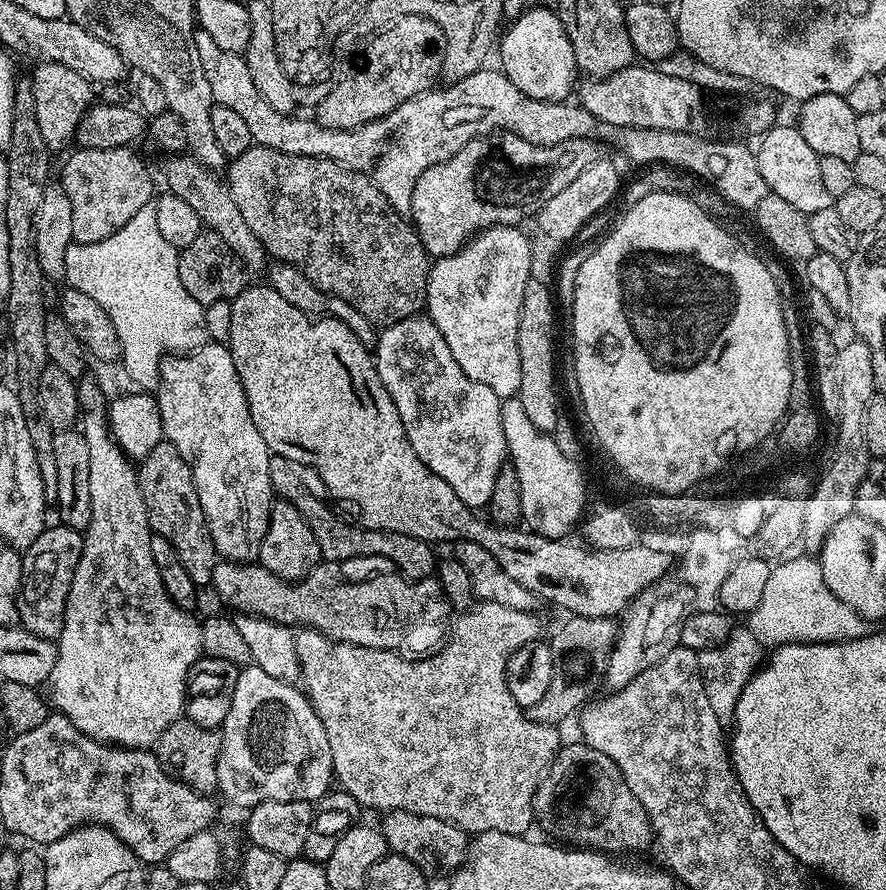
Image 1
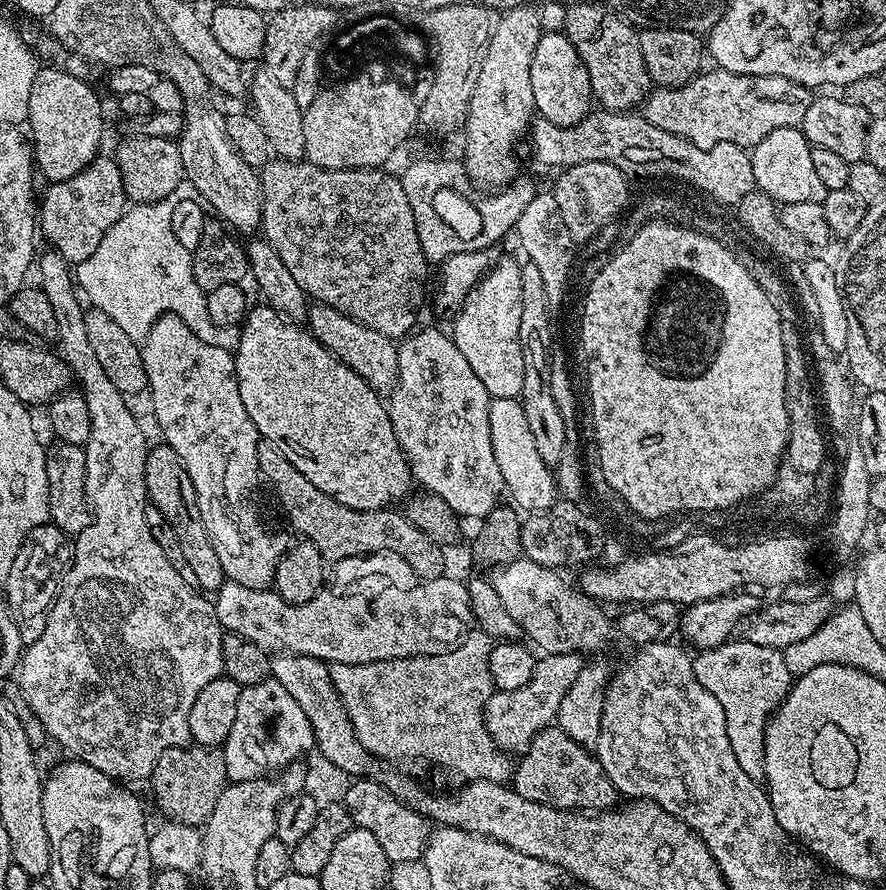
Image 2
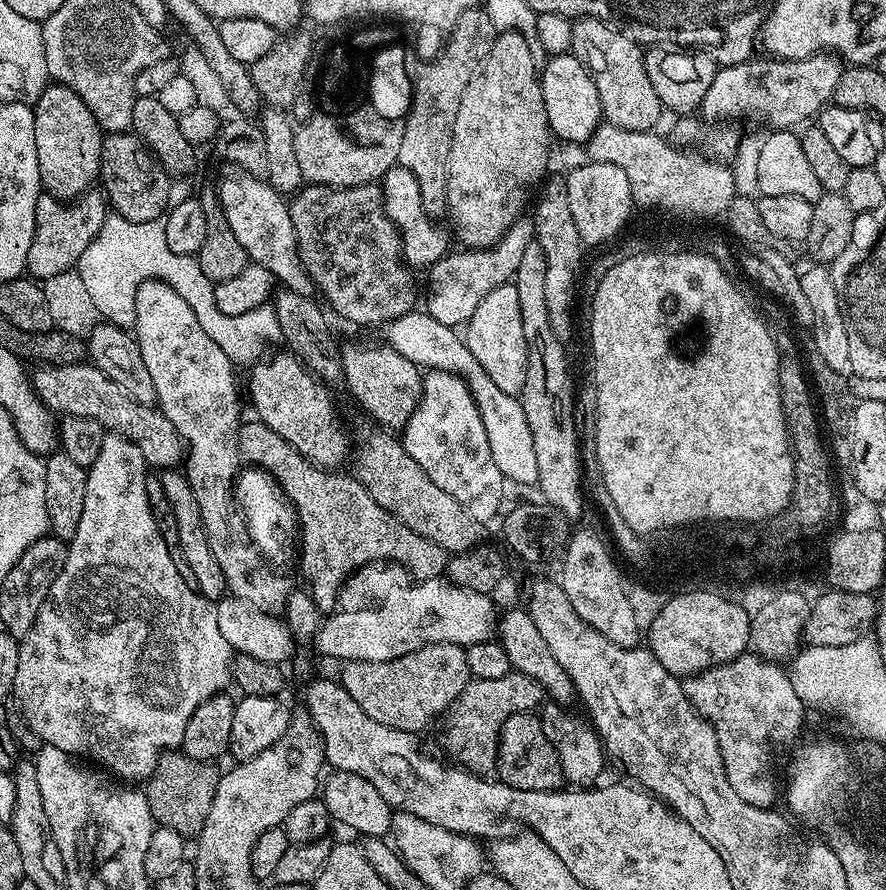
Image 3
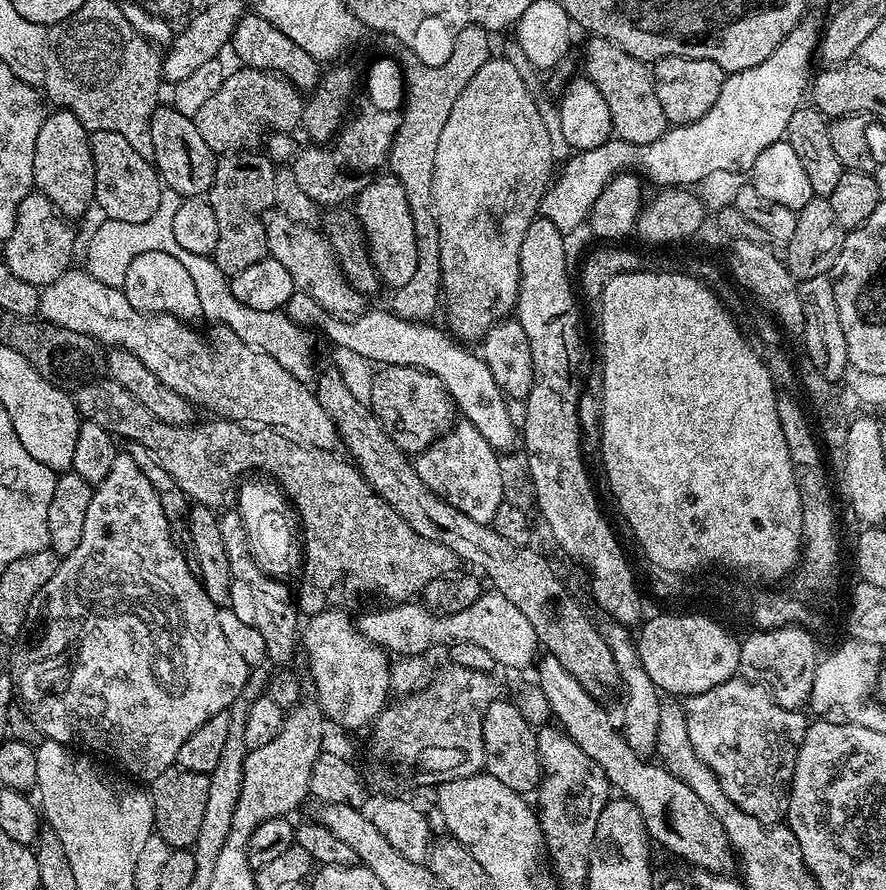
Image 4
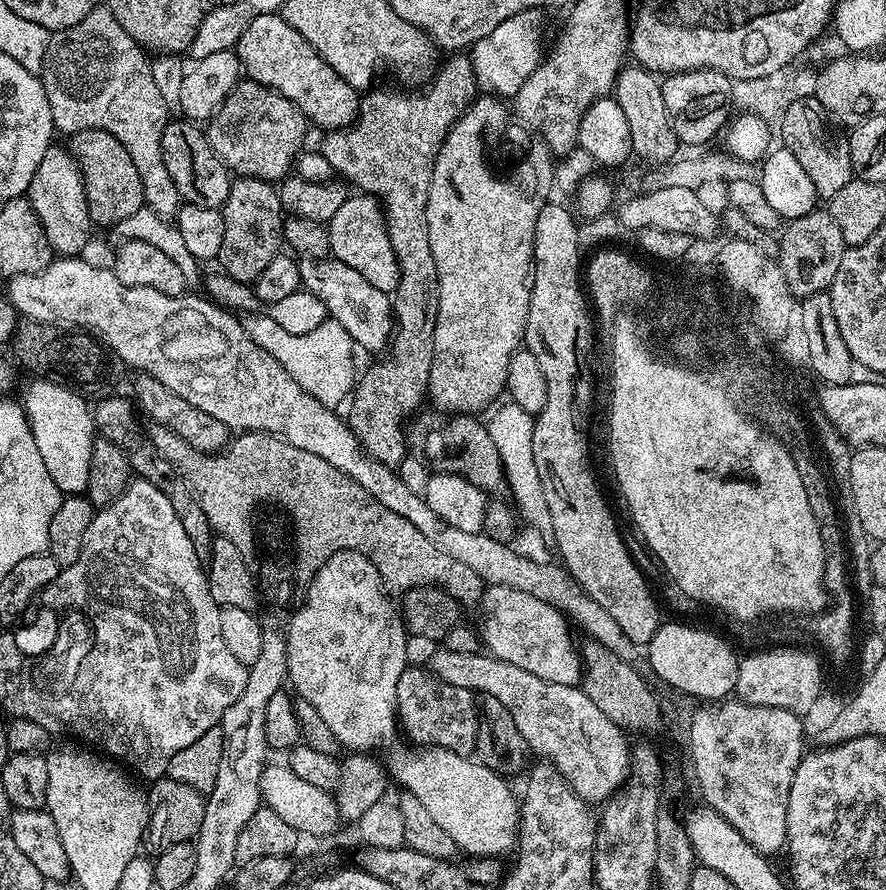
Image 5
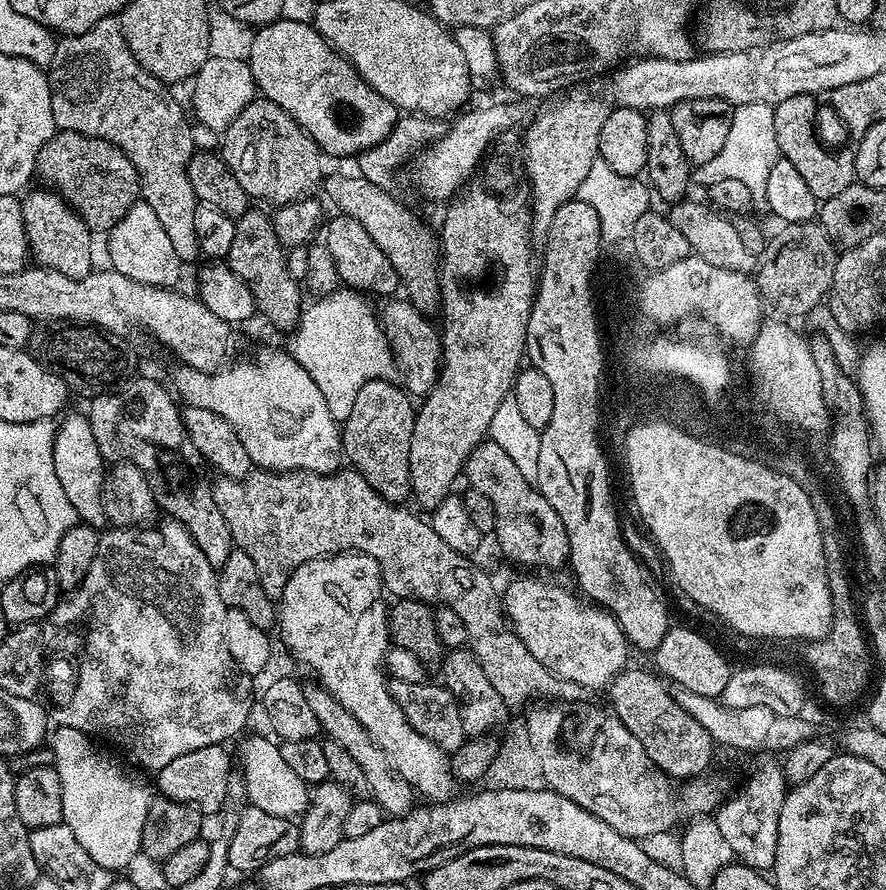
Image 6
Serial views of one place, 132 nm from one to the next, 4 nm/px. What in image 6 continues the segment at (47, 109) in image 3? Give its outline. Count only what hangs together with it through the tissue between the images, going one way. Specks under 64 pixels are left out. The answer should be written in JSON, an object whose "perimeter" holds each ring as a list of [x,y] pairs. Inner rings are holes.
{"perimeter":[[[51,190],[32,192],[23,197],[22,214],[26,226],[26,238],[30,256],[39,267],[52,268],[58,274],[83,278],[93,271],[93,233],[84,225],[84,219],[66,203],[58,193]]]}

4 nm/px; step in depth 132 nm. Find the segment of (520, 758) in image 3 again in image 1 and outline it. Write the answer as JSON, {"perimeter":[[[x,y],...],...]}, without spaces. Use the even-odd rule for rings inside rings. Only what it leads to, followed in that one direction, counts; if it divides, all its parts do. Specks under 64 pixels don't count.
{"perimeter":[[[583,742],[565,743],[556,753],[534,794],[532,810],[539,817],[538,824],[541,824],[550,835],[557,836],[552,838],[568,846],[595,846],[597,849],[604,850],[609,844],[610,847],[622,852],[640,852],[654,840],[650,818],[642,802],[634,798],[634,790],[626,786],[618,766],[614,766],[614,762],[610,762],[610,758],[602,754],[602,750],[594,750],[589,744]]]}

